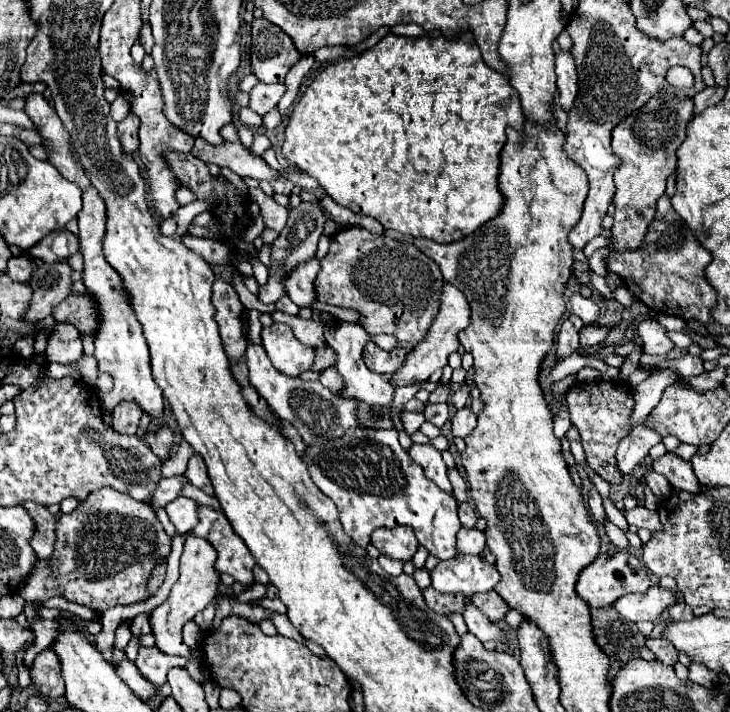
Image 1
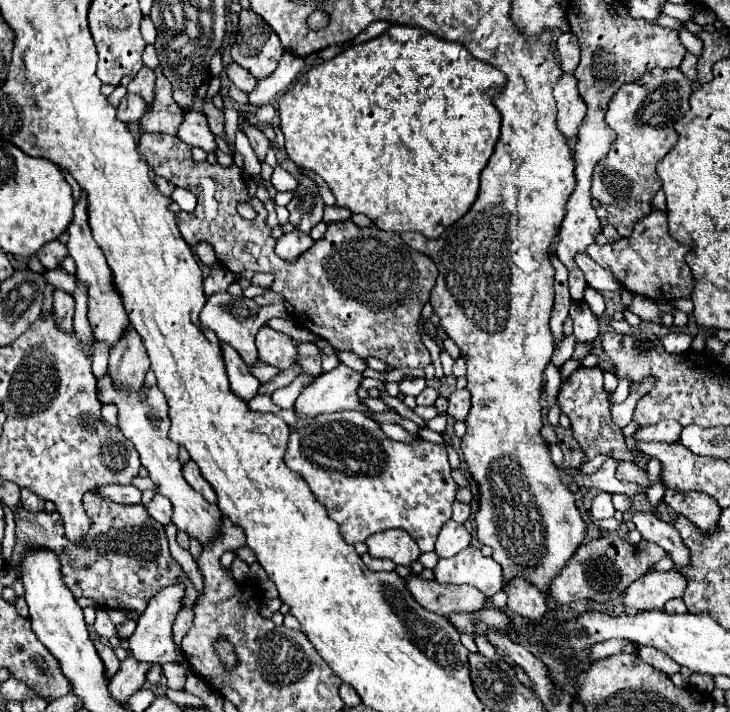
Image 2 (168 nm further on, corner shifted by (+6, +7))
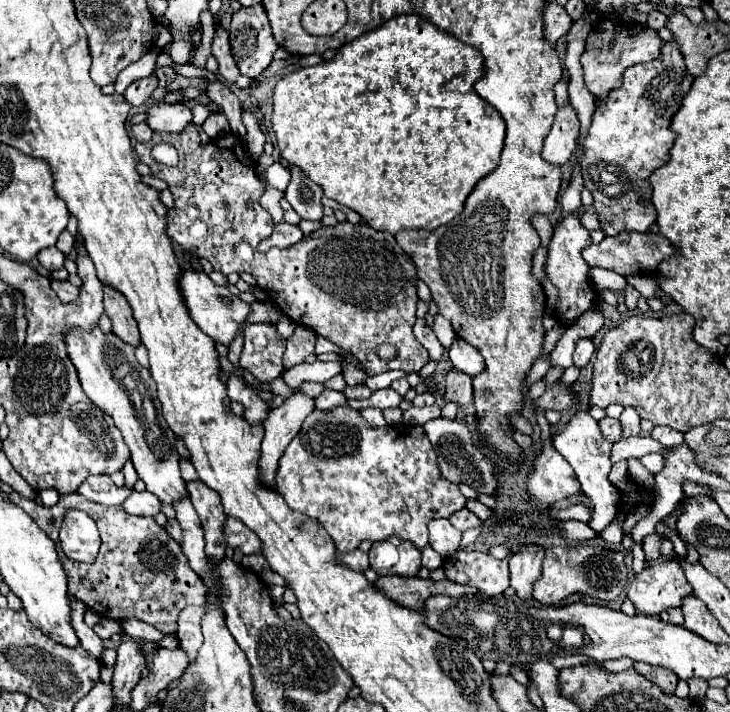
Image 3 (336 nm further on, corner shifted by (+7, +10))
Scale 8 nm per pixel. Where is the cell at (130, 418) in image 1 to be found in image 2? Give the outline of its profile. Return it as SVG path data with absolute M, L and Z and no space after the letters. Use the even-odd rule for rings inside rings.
M129 326L125 330L125 336L121 336L117 348L111 348L109 374L113 376L117 386L139 390L147 370L149 370L149 358L143 340L135 332L135 328Z

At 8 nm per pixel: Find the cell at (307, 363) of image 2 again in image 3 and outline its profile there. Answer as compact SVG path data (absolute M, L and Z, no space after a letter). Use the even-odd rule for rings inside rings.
M298 325L294 333L286 339L286 353L284 353L284 367L290 369L298 363L304 363L308 355L314 353L316 345L316 333L312 329Z

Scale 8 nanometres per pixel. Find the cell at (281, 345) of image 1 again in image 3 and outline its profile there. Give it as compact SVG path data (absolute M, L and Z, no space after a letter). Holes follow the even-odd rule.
M258 323L244 329L244 349L240 365L246 367L258 381L272 381L282 375L282 355L286 339L278 333L276 325Z

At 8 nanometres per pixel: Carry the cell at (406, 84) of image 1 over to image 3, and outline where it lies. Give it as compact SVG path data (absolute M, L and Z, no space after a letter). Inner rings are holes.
M400 15L392 21L386 21L382 27L374 29L372 33L364 33L364 37L356 37L356 41L350 41L348 45L342 45L334 59L322 61L314 67L302 67L296 71L286 73L274 87L274 113L272 113L272 129L276 133L280 155L302 167L302 171L314 181L320 183L324 189L324 195L338 201L340 205L356 211L366 219L368 225L380 231L398 233L400 229L424 229L434 231L440 225L452 221L456 215L462 213L464 201L474 189L474 185L488 175L488 171L496 169L496 163L500 161L500 151L504 145L504 121L500 113L486 103L478 93L474 93L474 83L484 77L484 57L478 49L458 41L456 37L444 33L442 29L436 29L432 23L424 21L424 17L416 15Z

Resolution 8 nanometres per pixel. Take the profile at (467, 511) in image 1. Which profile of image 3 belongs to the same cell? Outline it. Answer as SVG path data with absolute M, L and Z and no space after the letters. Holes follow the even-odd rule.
M464 507L464 509L456 511L454 515L450 515L450 523L452 523L456 529L466 531L466 529L470 529L470 527L478 527L482 521L480 521L472 511L468 511L468 509Z

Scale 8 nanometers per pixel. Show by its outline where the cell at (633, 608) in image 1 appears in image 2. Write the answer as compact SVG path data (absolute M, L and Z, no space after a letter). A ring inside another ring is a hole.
M649 570L641 578L637 578L625 592L623 604L627 608L635 608L639 612L645 610L663 610L665 602L673 598L681 598L685 592L687 580L679 570L657 572Z

